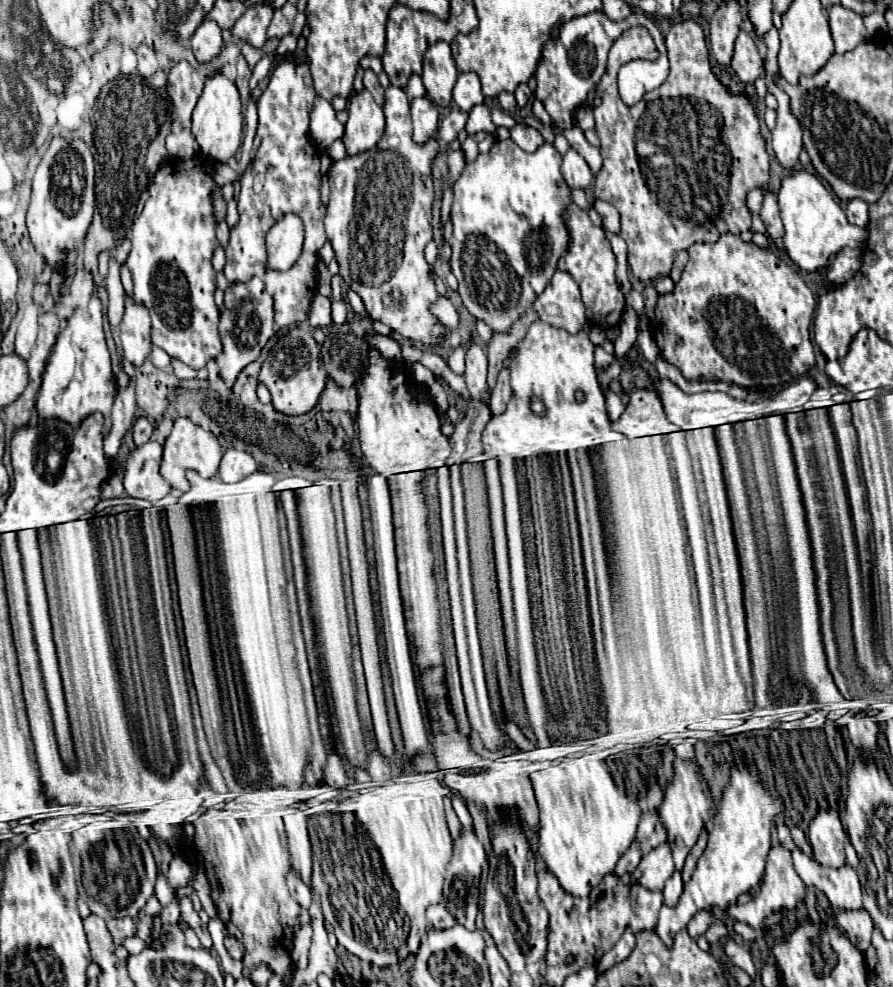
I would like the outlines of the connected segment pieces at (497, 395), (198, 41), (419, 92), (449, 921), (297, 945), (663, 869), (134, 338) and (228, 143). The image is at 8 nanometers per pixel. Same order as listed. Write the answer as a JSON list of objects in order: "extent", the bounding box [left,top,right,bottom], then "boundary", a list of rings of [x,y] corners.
[{"extent":[490,369,512,415],"boundary":[[[502,369],[500,375],[498,375],[498,381],[496,381],[494,389],[492,389],[492,397],[490,397],[492,415],[498,415],[498,413],[502,413],[502,409],[506,409],[506,405],[510,401],[510,393],[512,393],[510,373],[508,373],[508,369]]]},{"extent":[190,21,222,61],"boundary":[[[202,21],[202,25],[196,29],[196,33],[190,39],[192,43],[192,51],[194,57],[198,61],[210,61],[214,59],[220,49],[222,49],[222,31],[218,25],[214,25],[214,21]]]},{"extent":[406,75,426,101],"boundary":[[[412,75],[410,77],[408,87],[406,87],[406,95],[408,95],[408,101],[414,101],[414,99],[426,95],[426,89],[424,89],[424,83],[422,83],[420,75]]]},{"extent":[426,903,456,929],"boundary":[[[438,903],[438,905],[432,905],[428,911],[426,911],[426,917],[428,917],[428,925],[432,927],[438,927],[438,929],[448,929],[452,927],[456,921],[454,921],[454,915],[446,909],[446,905]]]},{"extent":[290,923,312,970],"boundary":[[[308,923],[308,925],[302,927],[294,937],[290,954],[299,970],[304,970],[308,966],[311,934],[312,927],[311,924]]]},{"extent":[632,843,674,891],"boundary":[[[662,843],[660,847],[652,849],[646,857],[642,857],[642,861],[634,873],[636,873],[636,877],[632,877],[632,881],[644,885],[646,889],[662,891],[664,883],[674,873],[674,861],[672,861],[672,853],[670,853],[670,845]]]},{"extent":[120,297,152,367],"boundary":[[[126,297],[126,313],[120,323],[120,343],[124,359],[134,367],[140,367],[152,349],[150,343],[150,315],[146,307],[134,303],[134,299]]]},{"extent":[192,73,244,163],"boundary":[[[222,73],[208,77],[204,85],[204,93],[198,99],[198,105],[192,113],[192,133],[200,145],[202,155],[226,163],[230,157],[236,155],[242,143],[242,129],[244,129],[244,115],[242,115],[240,93],[236,89],[236,83],[226,79]]]}]

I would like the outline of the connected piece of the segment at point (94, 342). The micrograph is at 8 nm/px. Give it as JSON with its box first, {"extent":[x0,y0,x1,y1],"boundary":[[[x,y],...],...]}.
{"extent":[36,295,118,435],"boundary":[[[94,295],[88,305],[74,309],[66,327],[58,335],[58,341],[42,375],[42,387],[36,401],[38,415],[44,419],[58,417],[68,421],[70,425],[78,425],[90,413],[100,411],[104,415],[106,435],[110,431],[110,411],[116,391],[118,389],[112,373],[112,359],[102,329],[102,303]]]}

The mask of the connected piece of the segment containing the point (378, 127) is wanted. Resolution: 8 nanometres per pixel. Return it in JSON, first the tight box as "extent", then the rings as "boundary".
{"extent":[342,89,384,155],"boundary":[[[364,89],[356,93],[348,103],[348,123],[342,137],[348,155],[364,153],[372,149],[384,133],[384,111],[372,95]]]}

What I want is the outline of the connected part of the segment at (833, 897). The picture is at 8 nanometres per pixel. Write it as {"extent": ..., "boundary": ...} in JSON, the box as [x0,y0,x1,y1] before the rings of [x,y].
{"extent":[792,851,862,909],"boundary":[[[802,851],[792,853],[794,869],[806,885],[814,885],[830,899],[832,905],[840,909],[860,909],[862,907],[862,891],[858,883],[856,871],[846,863],[838,869],[822,867],[816,861],[810,861]]]}

